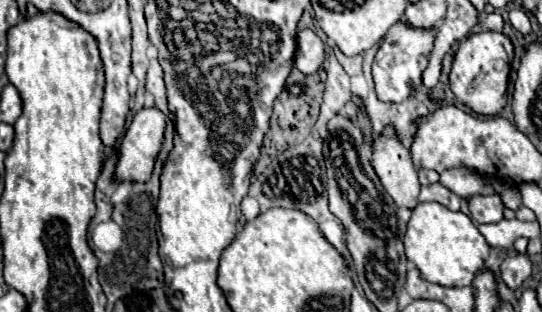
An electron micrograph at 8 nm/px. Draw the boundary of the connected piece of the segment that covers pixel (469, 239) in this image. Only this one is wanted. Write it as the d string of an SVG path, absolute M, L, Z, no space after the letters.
M418 203L412 209L412 219L404 237L406 257L412 261L422 279L438 283L442 287L466 287L472 285L476 273L484 269L484 263L490 253L490 245L480 235L476 225L462 211L448 211L436 203Z

